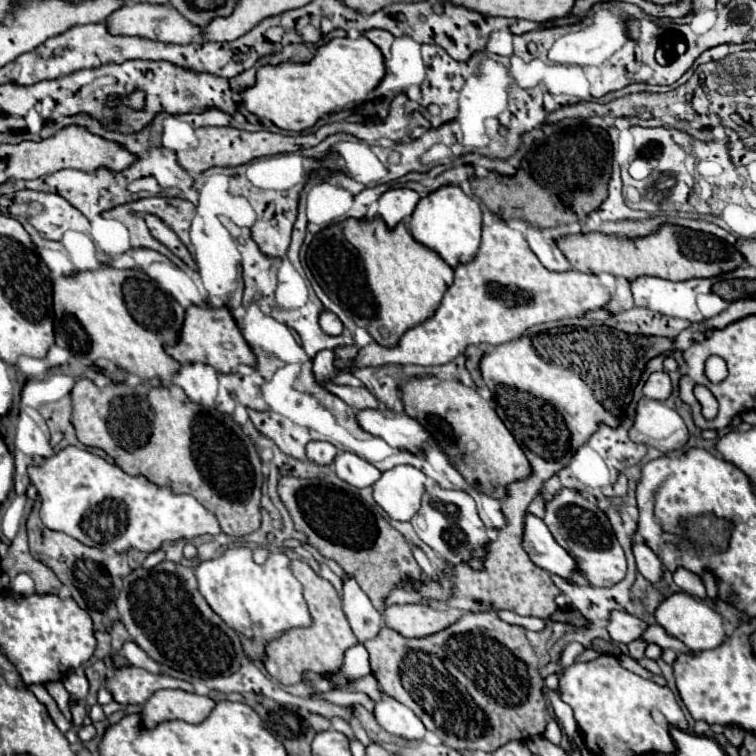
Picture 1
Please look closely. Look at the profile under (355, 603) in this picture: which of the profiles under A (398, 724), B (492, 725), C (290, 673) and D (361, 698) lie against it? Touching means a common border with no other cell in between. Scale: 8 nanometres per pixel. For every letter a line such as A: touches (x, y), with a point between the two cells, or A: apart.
A: apart
B: touches (374, 636)
C: touches (348, 622)
D: apart

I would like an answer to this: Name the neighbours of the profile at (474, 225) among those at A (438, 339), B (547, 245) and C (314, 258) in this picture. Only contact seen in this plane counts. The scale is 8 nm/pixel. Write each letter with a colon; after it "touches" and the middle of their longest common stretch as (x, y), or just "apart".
A: touches (469, 261)
B: apart
C: touches (427, 247)

